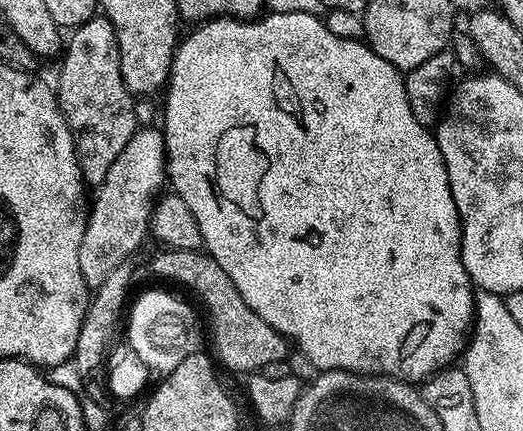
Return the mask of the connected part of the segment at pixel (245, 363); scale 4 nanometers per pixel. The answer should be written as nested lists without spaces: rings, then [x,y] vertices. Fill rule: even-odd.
[[[172,248],[161,250],[150,260],[150,268],[162,280],[175,280],[186,288],[191,288],[202,299],[206,312],[210,315],[210,332],[214,335],[214,352],[217,363],[222,364],[230,372],[246,372],[245,374],[261,373],[268,362],[280,362],[287,359],[292,352],[292,345],[286,337],[280,335],[232,286],[232,278],[224,274],[220,262],[216,262],[205,250],[193,252]]]

